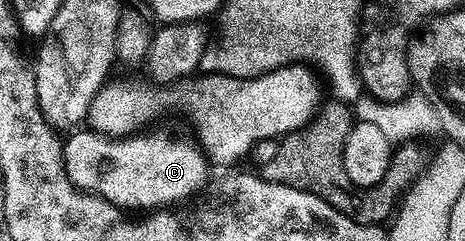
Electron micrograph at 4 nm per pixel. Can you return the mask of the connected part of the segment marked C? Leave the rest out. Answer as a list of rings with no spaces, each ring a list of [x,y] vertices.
[[[93,129],[82,130],[65,136],[62,160],[70,180],[83,191],[99,195],[123,209],[162,209],[189,200],[203,186],[208,160],[197,142],[173,139],[155,129],[127,137],[102,135]]]

